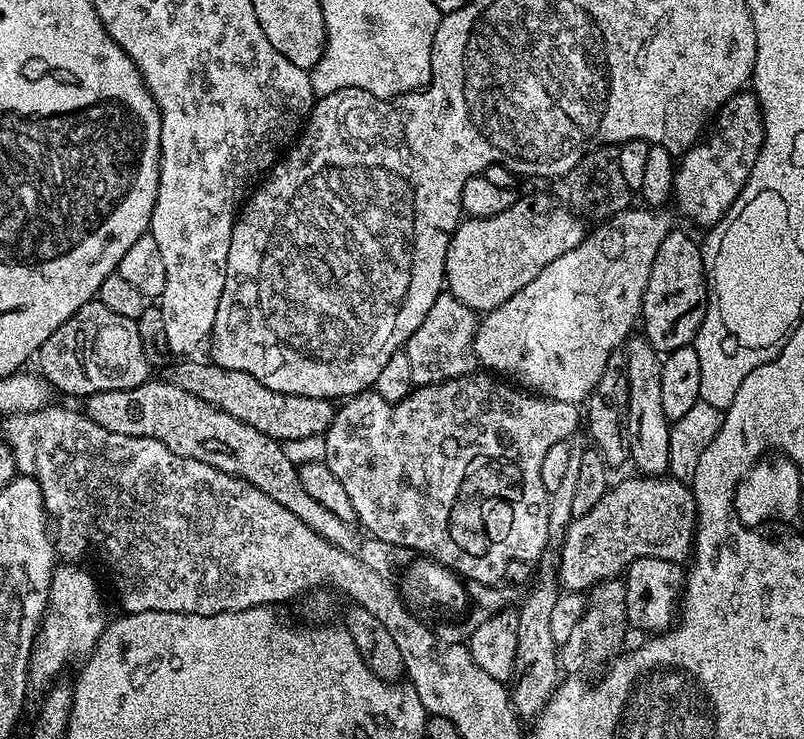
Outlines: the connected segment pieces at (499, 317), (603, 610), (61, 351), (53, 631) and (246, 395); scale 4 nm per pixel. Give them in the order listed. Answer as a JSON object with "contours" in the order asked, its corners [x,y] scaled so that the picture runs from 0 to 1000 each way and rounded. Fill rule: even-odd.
{"contours":[[[[784,279],[779,286],[770,287],[767,292],[760,292],[759,296],[743,302],[738,307],[741,310],[738,314],[735,310],[723,330],[714,333],[714,338],[704,338],[704,344],[699,344],[699,349],[689,349],[689,355],[684,355],[684,360],[679,360],[679,365],[674,365],[674,371],[669,371],[669,376],[664,376],[664,382],[654,382],[654,387],[649,387],[649,392],[644,392],[644,398],[639,398],[639,403],[634,403],[613,422],[601,424],[600,432],[592,441],[590,474],[593,488],[601,497],[603,493],[607,497],[603,499],[608,505],[621,506],[628,516],[636,517],[658,532],[679,536],[683,541],[709,544],[718,549],[725,548],[730,543],[731,535],[739,528],[739,522],[744,522],[744,517],[749,512],[749,501],[754,501],[754,490],[759,484],[759,479],[767,475],[781,456],[787,453],[790,444],[786,442],[790,438],[792,442],[799,428],[803,382],[808,382],[808,360],[813,360],[813,344],[818,344],[818,333],[823,333],[823,322],[828,322],[828,317],[837,313],[838,309],[835,295],[828,290],[830,286],[805,279],[791,280]]],[[[775,783],[745,786],[730,808],[724,836],[714,842],[714,853],[704,869],[695,873],[694,899],[706,912],[745,911],[777,876],[776,859],[784,855],[779,831],[779,793]],[[736,806],[736,808],[735,808]],[[776,871],[776,873],[775,873]]],[[[123,403],[108,406],[100,418],[57,463],[52,463],[47,478],[49,507],[53,509],[71,532],[106,539],[119,529],[162,528],[187,513],[187,494],[182,479],[177,479],[177,457],[172,457],[169,434],[142,425],[127,414]]],[[[75,760],[65,770],[60,821],[55,825],[55,838],[50,842],[45,869],[40,873],[35,903],[35,917],[41,932],[63,927],[73,909],[82,908],[88,899],[98,900],[108,893],[122,863],[129,857],[132,838],[129,817],[124,813],[124,796],[118,782],[100,767],[104,766],[95,760]]],[[[229,484],[219,490],[219,494],[215,491],[211,514],[226,528],[244,535],[251,544],[290,562],[297,571],[303,571],[347,598],[402,590],[408,583],[419,553],[414,543],[376,533],[351,533],[346,528],[336,528],[336,522],[326,522],[326,517],[321,517],[321,512],[311,512],[311,506],[272,498],[262,490],[252,493],[244,486]]]]}

